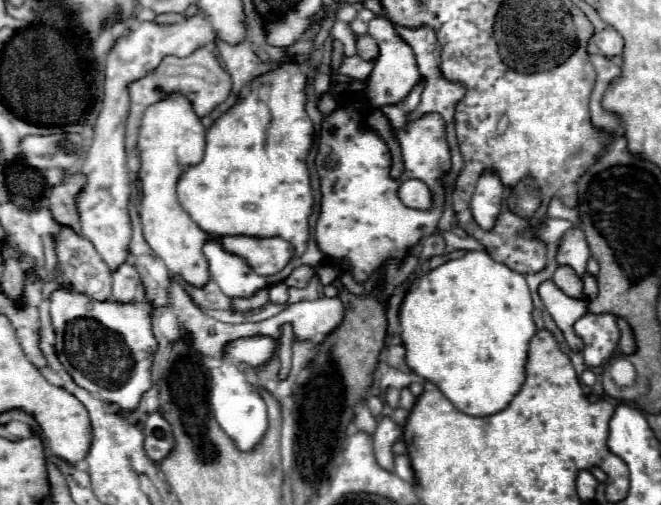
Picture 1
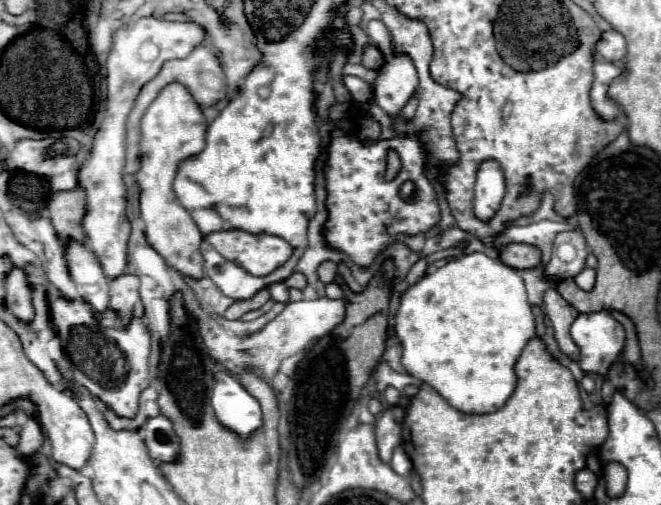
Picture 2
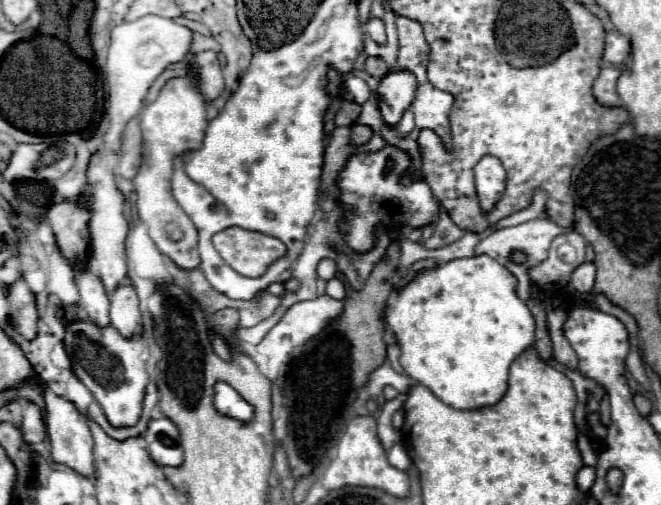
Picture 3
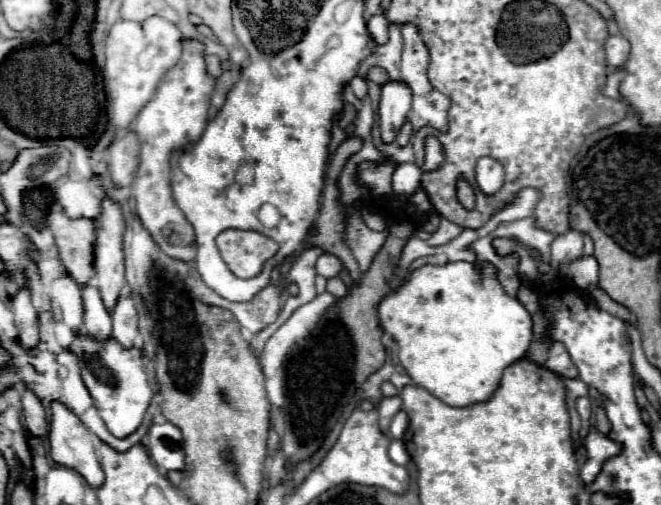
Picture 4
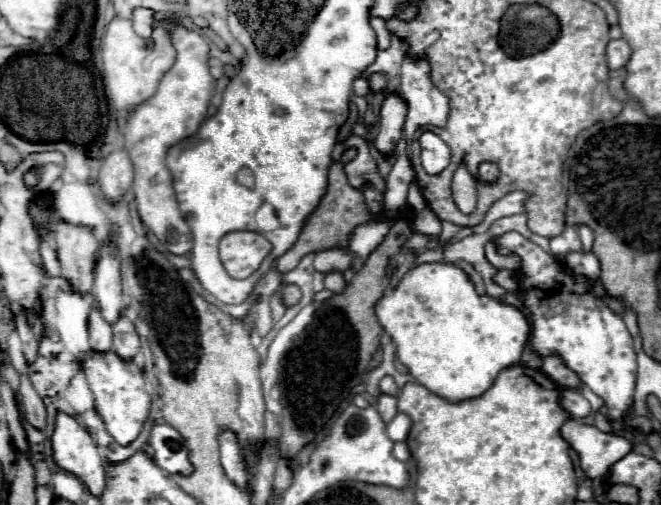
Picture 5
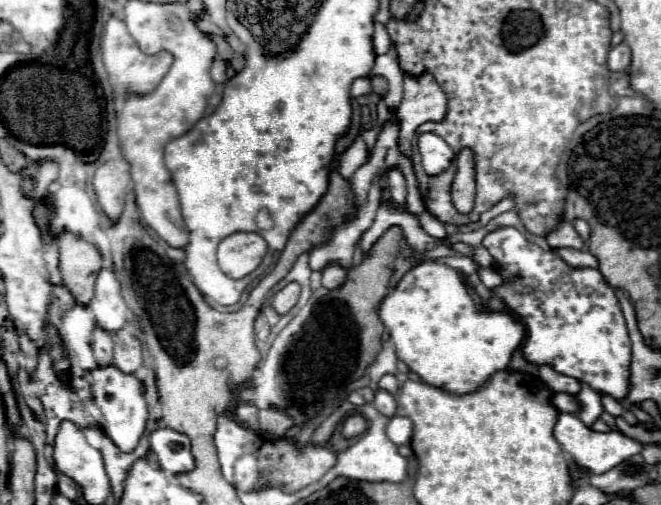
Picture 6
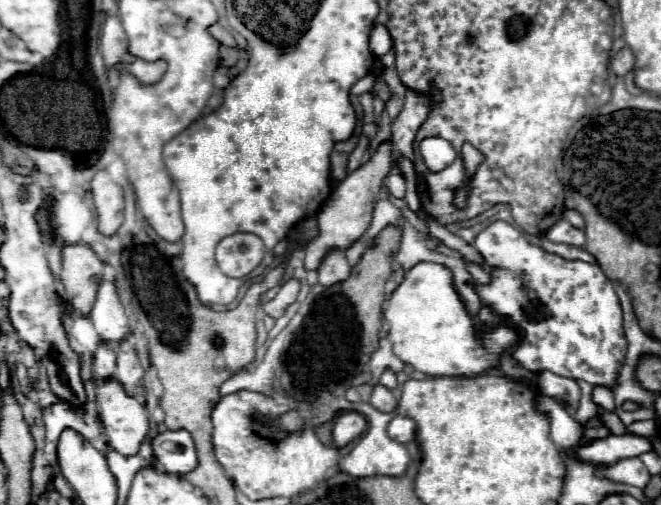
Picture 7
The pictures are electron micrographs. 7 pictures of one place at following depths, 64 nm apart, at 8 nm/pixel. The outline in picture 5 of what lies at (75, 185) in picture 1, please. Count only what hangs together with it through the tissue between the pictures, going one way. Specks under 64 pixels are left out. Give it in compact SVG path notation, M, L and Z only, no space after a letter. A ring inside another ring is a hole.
M64 220L52 224L58 244L58 260L62 276L80 294L88 294L94 280L94 266L100 250L100 242L86 226L74 226Z

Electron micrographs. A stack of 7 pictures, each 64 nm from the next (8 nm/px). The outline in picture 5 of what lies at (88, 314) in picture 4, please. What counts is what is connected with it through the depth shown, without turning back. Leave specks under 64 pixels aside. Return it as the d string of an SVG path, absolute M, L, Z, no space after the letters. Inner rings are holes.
M92 304L90 318L88 318L88 332L92 340L96 340L96 350L106 352L112 348L112 326L102 320L102 314L98 312L98 304Z

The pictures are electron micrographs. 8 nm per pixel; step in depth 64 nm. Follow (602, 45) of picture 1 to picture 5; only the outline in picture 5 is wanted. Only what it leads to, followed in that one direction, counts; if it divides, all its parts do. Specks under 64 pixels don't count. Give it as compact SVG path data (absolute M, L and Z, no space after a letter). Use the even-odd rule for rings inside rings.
M624 38L610 40L608 48L606 48L606 56L608 56L610 70L618 70L618 68L626 66L626 62L630 58L630 46L628 46L628 42Z

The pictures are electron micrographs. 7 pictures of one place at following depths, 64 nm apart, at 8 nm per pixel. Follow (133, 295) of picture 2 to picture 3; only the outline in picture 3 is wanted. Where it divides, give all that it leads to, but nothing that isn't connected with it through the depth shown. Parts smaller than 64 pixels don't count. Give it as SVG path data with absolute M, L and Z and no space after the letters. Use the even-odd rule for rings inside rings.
M122 282L110 294L110 320L112 326L124 336L132 336L136 330L140 330L138 294L132 282Z

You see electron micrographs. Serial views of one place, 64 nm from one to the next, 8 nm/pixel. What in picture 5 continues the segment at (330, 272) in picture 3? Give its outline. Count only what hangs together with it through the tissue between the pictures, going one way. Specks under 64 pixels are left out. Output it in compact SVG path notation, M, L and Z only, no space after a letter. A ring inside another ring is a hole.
M340 248L316 252L316 258L314 258L314 268L322 274L344 272L346 268L350 268L350 264L352 264L352 254L340 250Z

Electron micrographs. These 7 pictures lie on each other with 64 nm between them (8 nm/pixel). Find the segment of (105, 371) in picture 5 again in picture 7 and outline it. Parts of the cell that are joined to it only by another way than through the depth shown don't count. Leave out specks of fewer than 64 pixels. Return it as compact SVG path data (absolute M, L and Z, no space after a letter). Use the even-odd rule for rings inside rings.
M114 378L114 380L100 380L96 384L96 404L100 410L100 418L106 426L108 444L124 456L136 454L144 436L148 434L148 414L142 400L138 400L136 396L126 396L126 388L122 388L122 384L118 384L118 380Z

